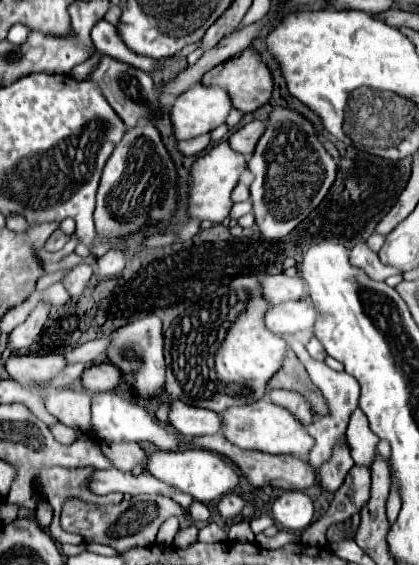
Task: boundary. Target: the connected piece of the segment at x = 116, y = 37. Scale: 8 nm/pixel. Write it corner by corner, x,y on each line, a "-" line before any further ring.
100,20
94,28
92,28
92,42
96,46
98,52
102,52
104,56
110,56
114,60
120,60
124,64
130,64
138,70
144,70
148,74
154,74
160,66
158,60
148,58
148,56
140,56
136,52
132,52
130,48
126,48
124,40
120,38
120,32
116,26
112,26
106,20

